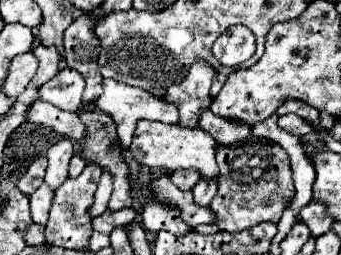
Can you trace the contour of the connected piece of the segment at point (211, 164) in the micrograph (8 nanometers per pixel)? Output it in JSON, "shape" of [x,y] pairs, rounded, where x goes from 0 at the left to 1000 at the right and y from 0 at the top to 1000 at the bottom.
{"shape":[[[405,475],[399,514],[393,514],[393,553],[381,569],[381,600],[393,624],[428,655],[457,655],[457,663],[557,663],[575,655],[592,686],[592,702],[622,702],[639,694],[639,647],[633,647],[633,553],[592,514],[587,498],[551,506],[528,490],[487,490],[463,475]]]}

